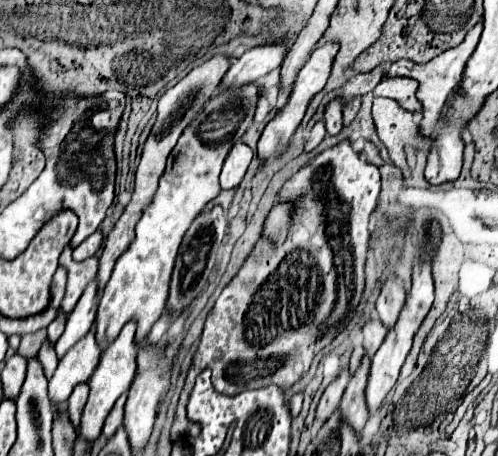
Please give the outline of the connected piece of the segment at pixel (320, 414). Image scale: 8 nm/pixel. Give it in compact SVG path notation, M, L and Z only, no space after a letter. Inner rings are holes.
M344 369L324 391L320 403L318 403L318 411L316 411L316 429L320 427L320 423L324 423L324 419L328 419L328 415L338 407L340 403L340 395L344 393L344 387L348 385L348 379L350 379L350 373L348 369Z

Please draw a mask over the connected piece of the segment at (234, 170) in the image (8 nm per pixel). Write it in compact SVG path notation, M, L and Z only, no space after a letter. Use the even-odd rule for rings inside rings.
M238 141L228 153L228 159L224 161L224 167L220 173L220 187L222 189L238 187L250 165L250 159L252 159L252 149L246 143Z

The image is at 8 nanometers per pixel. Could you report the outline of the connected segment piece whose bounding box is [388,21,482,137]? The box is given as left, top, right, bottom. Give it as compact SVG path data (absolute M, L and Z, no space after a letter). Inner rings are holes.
M478 21L478 23L466 33L466 39L460 43L460 47L452 47L452 49L440 53L438 57L434 57L434 59L428 61L426 65L416 65L416 63L408 63L408 61L396 61L396 63L390 67L388 75L394 75L394 77L396 77L396 75L402 75L402 77L412 77L412 79L418 81L418 93L416 93L416 97L418 97L418 101L420 101L420 105L422 105L422 117L420 117L420 121L418 121L418 133L420 133L422 137L430 137L430 135L432 135L432 131L434 131L434 127L436 127L436 123L438 123L438 119L440 119L442 107L446 105L448 95L452 93L452 89L454 89L454 87L458 85L458 81L460 81L460 73L464 71L464 63L468 61L468 57L472 55L472 51L474 51L476 45L478 45L480 33L482 33L482 21Z

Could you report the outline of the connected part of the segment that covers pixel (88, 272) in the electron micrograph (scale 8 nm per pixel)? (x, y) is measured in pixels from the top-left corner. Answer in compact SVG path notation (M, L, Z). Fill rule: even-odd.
M64 249L60 255L60 267L64 267L68 271L66 293L60 303L60 309L62 309L62 313L70 315L82 295L82 289L92 281L92 275L96 275L98 259L93 256L82 262L76 262L72 259L72 249Z

